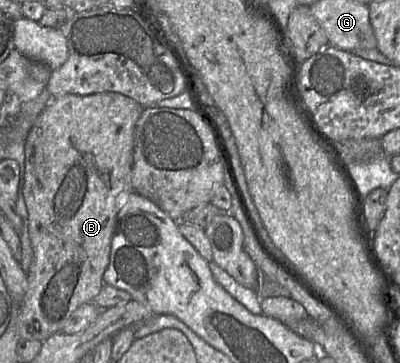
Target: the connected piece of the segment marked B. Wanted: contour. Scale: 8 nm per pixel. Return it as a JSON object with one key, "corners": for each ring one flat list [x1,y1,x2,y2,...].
{"corners":[[103,92,90,95,66,94,51,99,36,117,24,144,24,172,21,181,23,195,28,212,28,233,33,248,33,261,27,273,27,290,19,305,16,318,16,334,20,340,45,341,51,335,62,331,71,314,82,304,93,302,103,286,103,274,109,263,111,239,115,229,119,209,132,191,130,187,133,164,133,136,138,118,144,107,135,100,115,92]]}

